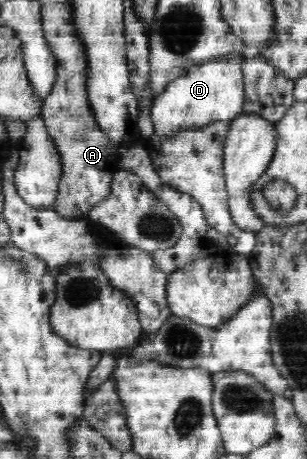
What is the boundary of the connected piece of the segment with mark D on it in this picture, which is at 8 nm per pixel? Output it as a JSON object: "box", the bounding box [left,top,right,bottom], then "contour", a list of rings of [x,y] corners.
{"box":[151,52,245,134],"contour":[[[230,52],[202,65],[188,69],[184,76],[170,81],[164,92],[151,104],[151,118],[155,134],[178,134],[182,130],[198,130],[212,122],[234,120],[243,112],[245,86],[242,64],[245,56]]]}

